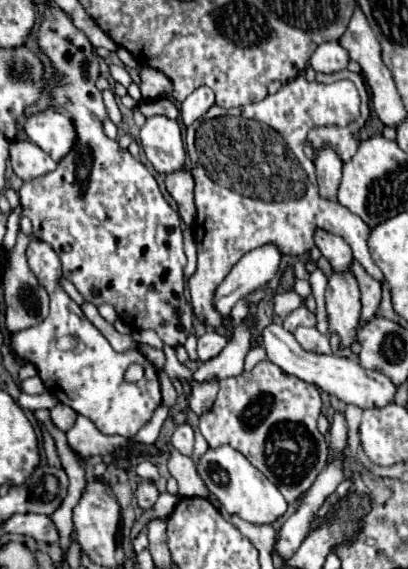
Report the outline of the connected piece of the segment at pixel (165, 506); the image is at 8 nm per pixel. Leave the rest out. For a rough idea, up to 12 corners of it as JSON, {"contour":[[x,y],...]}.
{"contour":[[160,493],[154,507],[142,513],[140,525],[172,513],[178,497]]}

